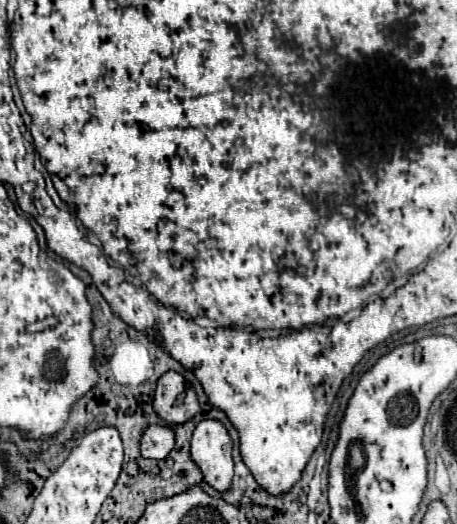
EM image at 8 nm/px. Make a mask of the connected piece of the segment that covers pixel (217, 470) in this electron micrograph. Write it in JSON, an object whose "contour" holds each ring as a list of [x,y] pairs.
{"contour":[[[203,419],[191,439],[191,459],[203,473],[203,479],[219,493],[231,487],[233,457],[231,437],[227,429],[215,419]]]}

